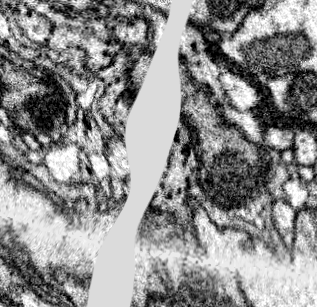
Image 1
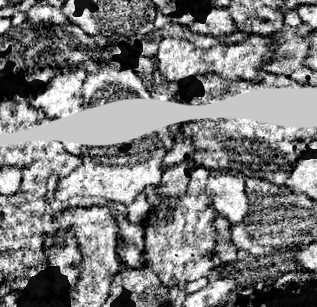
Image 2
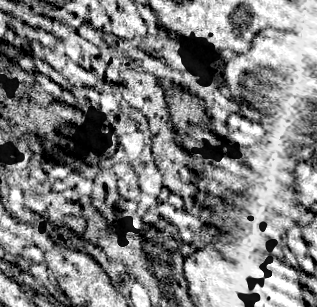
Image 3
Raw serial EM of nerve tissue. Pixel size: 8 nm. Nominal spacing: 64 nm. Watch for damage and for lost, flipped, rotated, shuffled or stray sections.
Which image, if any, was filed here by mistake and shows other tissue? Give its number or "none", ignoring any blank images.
2

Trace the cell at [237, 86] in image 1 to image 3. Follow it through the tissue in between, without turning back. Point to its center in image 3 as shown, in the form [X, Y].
[242, 132]

